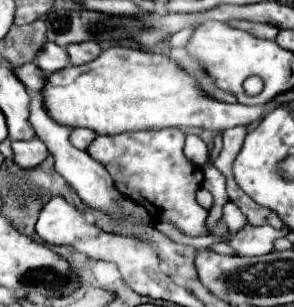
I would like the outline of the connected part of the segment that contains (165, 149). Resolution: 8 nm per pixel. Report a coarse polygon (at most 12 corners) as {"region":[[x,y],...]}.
{"region":[[179,128],[97,136],[87,152],[155,220],[211,234]]}

